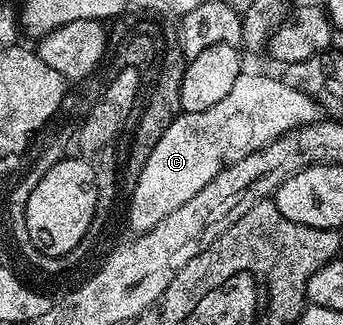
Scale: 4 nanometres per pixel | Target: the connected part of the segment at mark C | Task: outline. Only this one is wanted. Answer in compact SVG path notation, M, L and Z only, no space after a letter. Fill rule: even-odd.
M241 72L238 80L234 80L234 88L214 108L206 108L206 112L181 112L147 151L148 159L136 178L132 203L128 206L129 228L137 235L145 234L162 216L170 216L174 208L182 208L194 192L202 192L227 163L242 160L286 132L317 121L321 114L313 98L298 92L298 88L290 88L283 77Z

